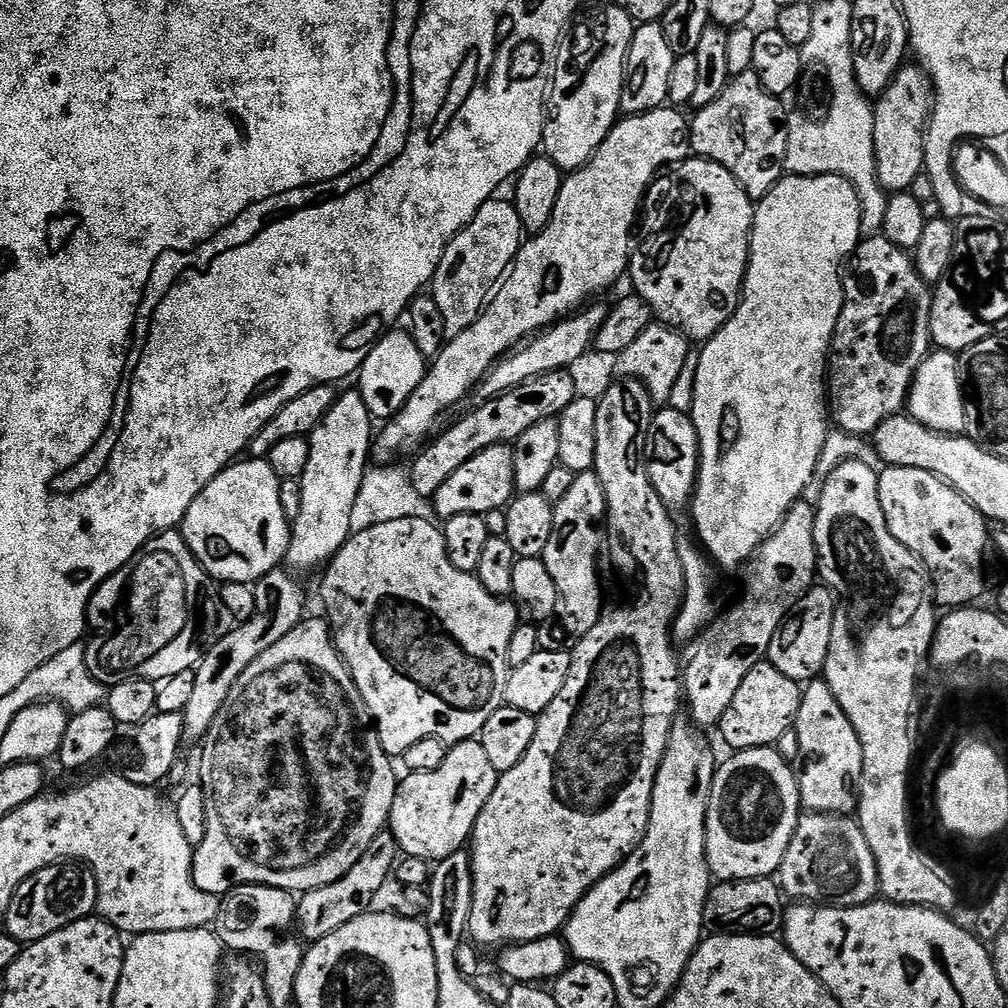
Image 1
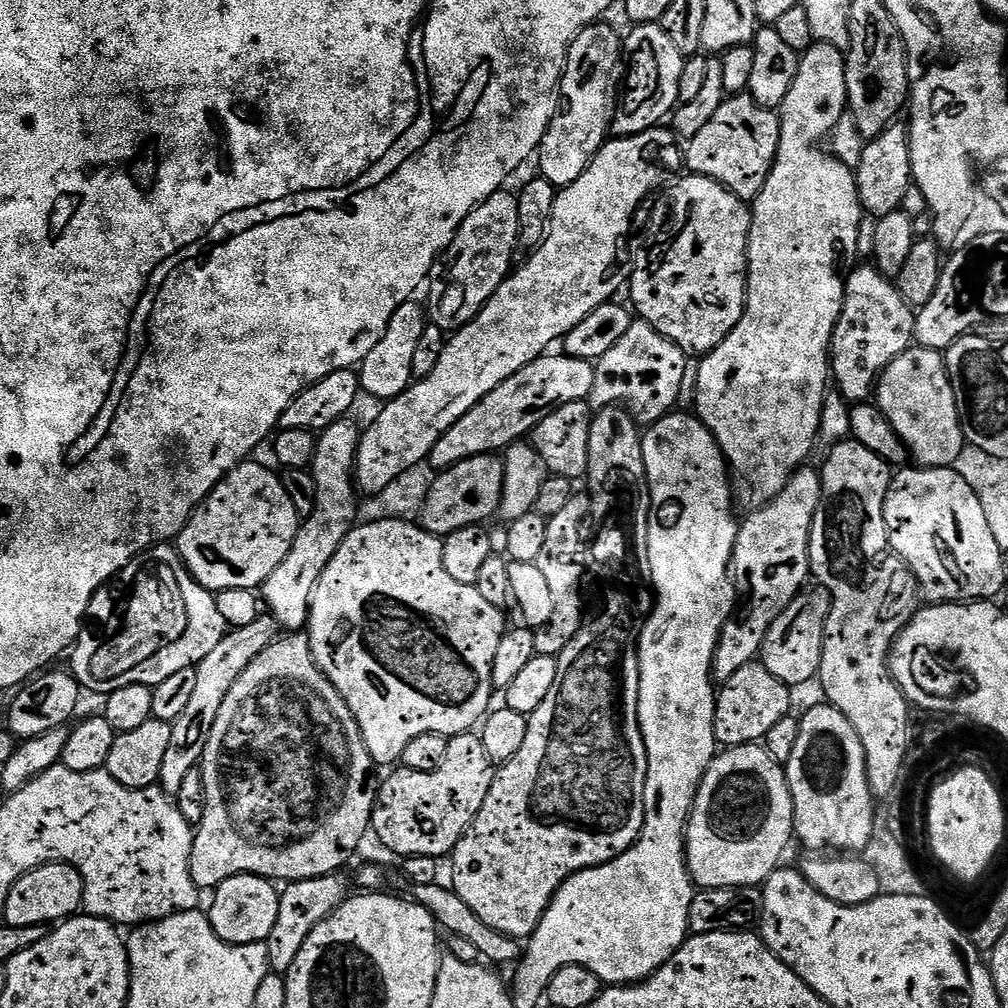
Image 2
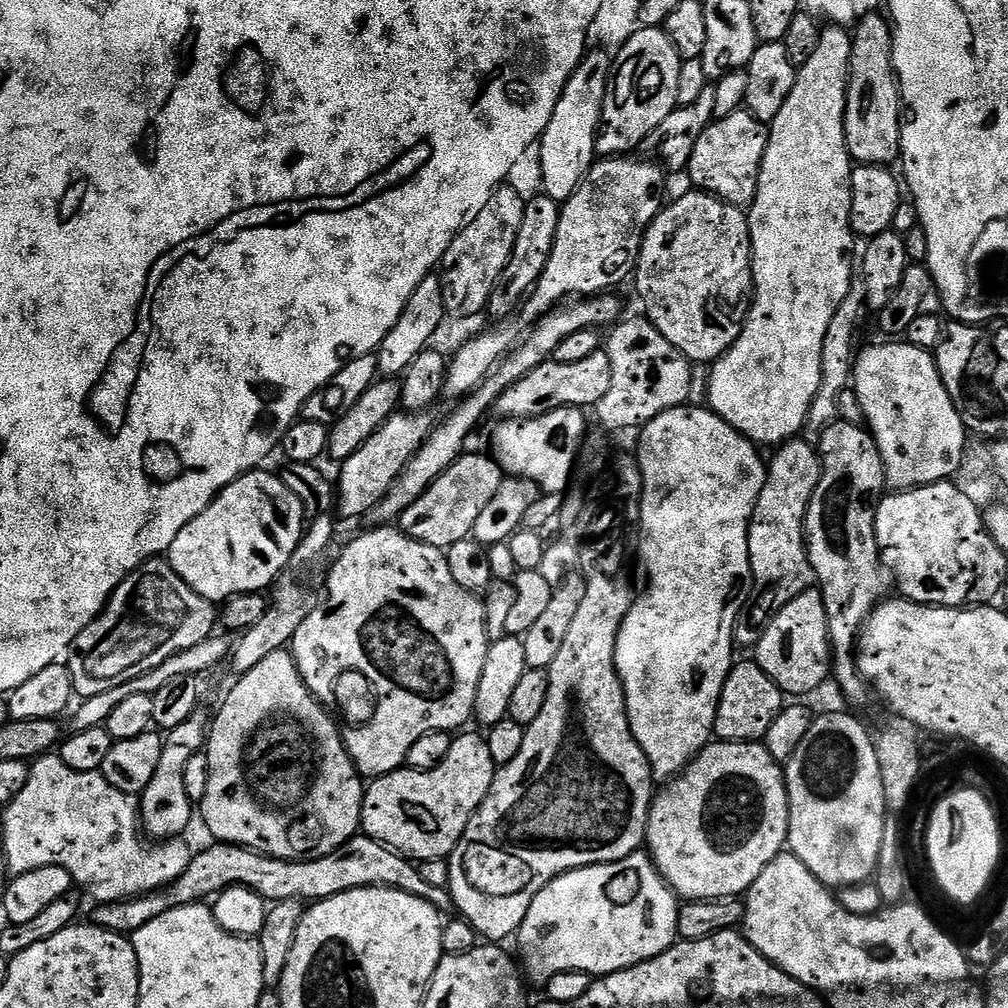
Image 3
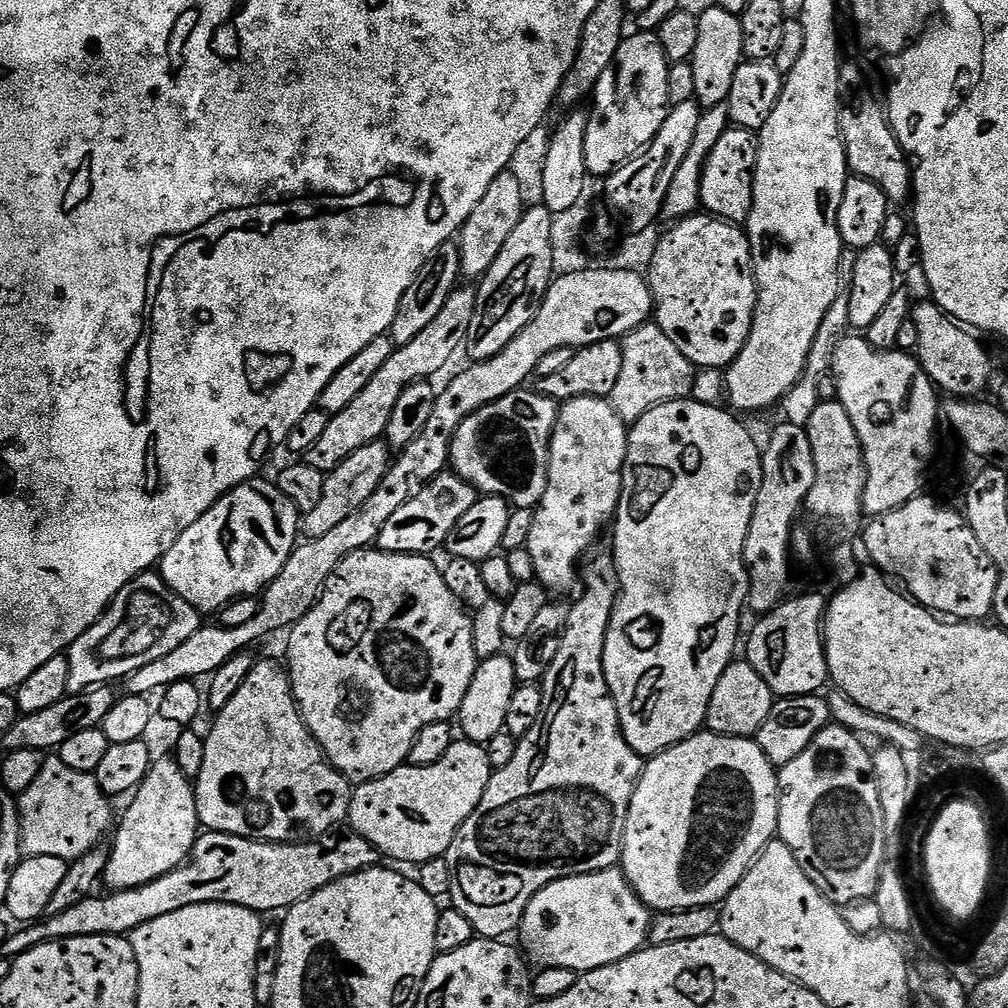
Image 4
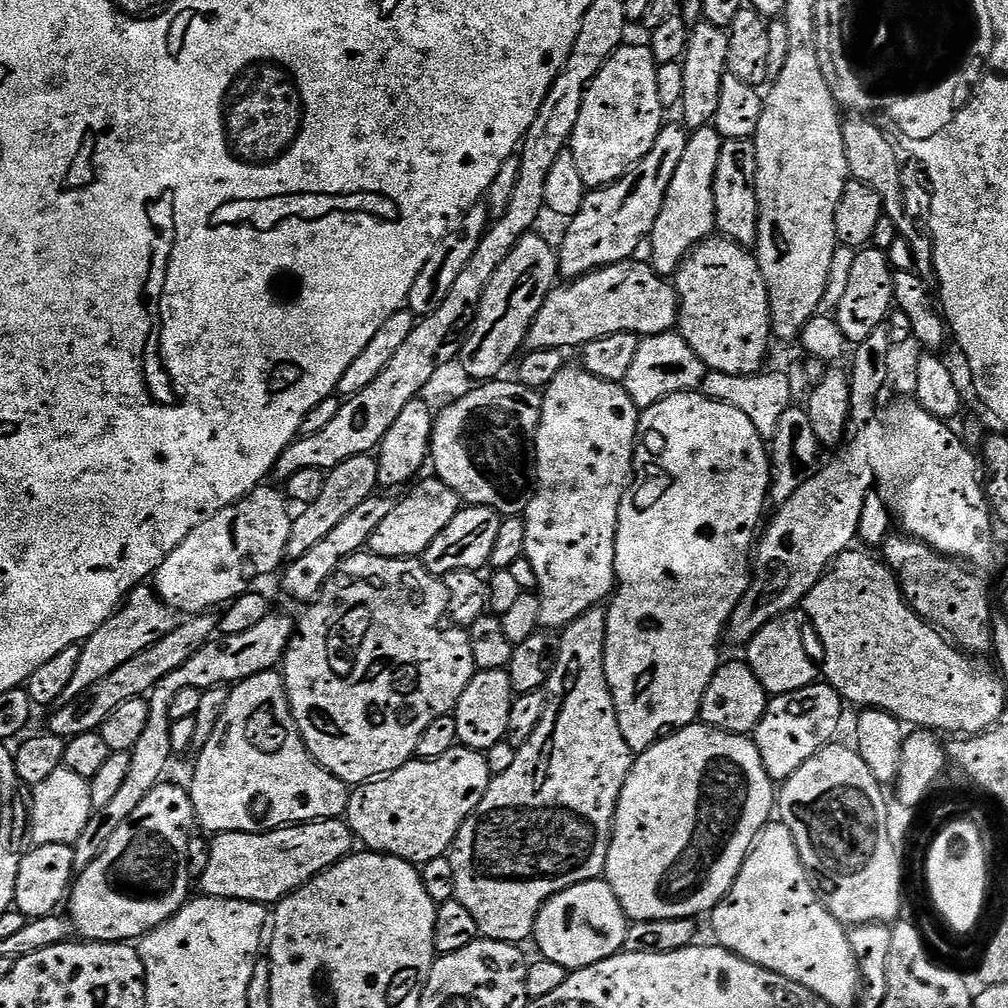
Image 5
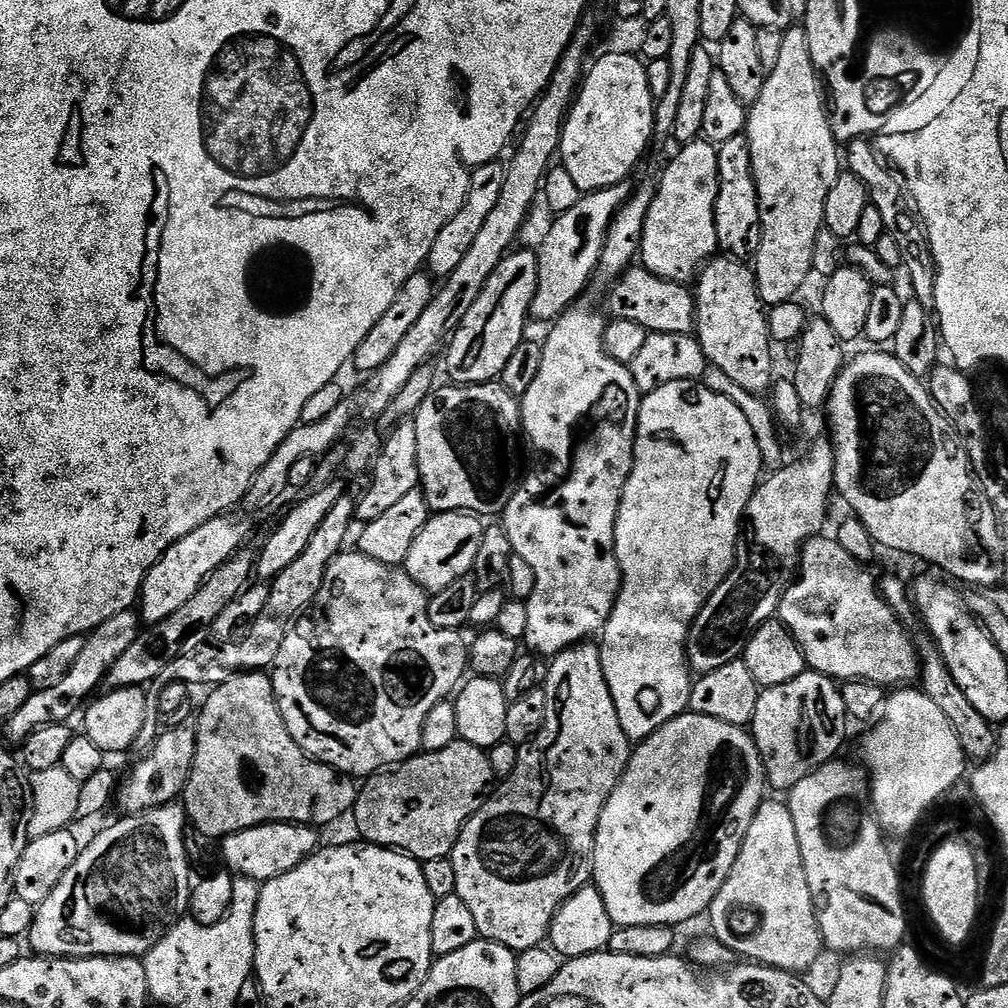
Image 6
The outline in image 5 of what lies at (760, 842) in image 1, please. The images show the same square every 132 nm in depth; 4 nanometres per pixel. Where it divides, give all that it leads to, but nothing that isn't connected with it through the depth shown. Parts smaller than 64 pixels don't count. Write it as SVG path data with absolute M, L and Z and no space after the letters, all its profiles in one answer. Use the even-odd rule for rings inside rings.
M693 722L687 724L685 728L678 728L661 736L656 743L650 745L645 752L639 753L633 759L632 769L622 786L622 794L618 798L618 806L612 819L612 841L608 847L604 876L608 885L614 890L624 915L632 922L636 922L636 920L667 922L669 920L691 920L700 918L703 912L704 915L711 913L712 909L720 903L720 899L734 886L734 882L744 865L744 860L752 848L754 838L773 819L777 804L777 789L764 768L762 758L756 749L755 739L744 734L724 732L720 728L712 728L703 722ZM724 808L740 808L740 813L727 812Z

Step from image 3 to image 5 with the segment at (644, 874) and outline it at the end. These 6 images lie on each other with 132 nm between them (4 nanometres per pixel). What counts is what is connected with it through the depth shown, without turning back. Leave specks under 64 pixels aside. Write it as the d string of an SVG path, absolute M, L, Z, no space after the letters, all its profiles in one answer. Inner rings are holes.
M607 879L587 880L557 892L540 907L540 912L536 916L534 941L536 940L537 946L540 947L539 955L543 959L558 962L558 966L575 970L596 964L621 951L625 947L624 939L628 936L628 927L630 927L630 921L624 915L622 906L618 902L614 890L608 885Z

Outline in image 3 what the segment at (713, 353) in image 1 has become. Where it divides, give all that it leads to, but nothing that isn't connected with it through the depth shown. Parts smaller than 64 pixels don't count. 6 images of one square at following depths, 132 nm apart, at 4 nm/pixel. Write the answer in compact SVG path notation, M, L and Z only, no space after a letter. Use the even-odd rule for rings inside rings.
M828 26L821 31L820 41L817 48L814 49L814 55L806 63L799 65L794 90L790 90L790 98L786 98L782 110L778 110L776 117L770 121L768 145L760 167L756 201L746 212L750 242L752 243L754 295L750 301L748 317L744 319L744 328L740 332L739 338L728 347L727 352L719 360L711 365L708 374L707 407L757 446L765 446L764 444L779 446L787 440L797 439L805 431L810 414L810 402L814 402L814 394L818 394L818 386L822 382L822 342L826 342L826 329L830 326L830 318L834 318L834 310L838 310L838 306L842 306L842 302L852 285L852 258L854 255L852 240L854 241L854 233L848 219L850 218L850 198L852 197L850 178L852 177L854 161L848 154L846 138L844 137L844 111L848 97L848 67L850 66L851 53L852 37L847 27Z

